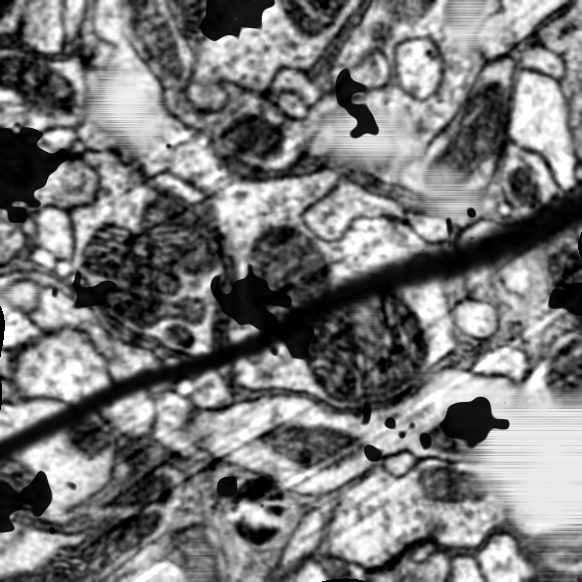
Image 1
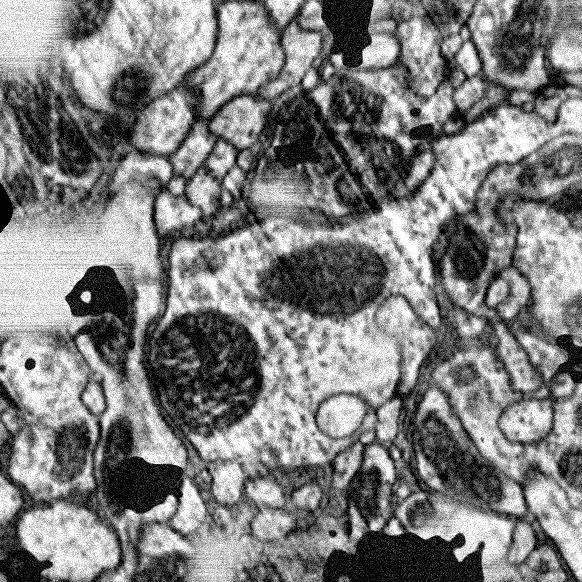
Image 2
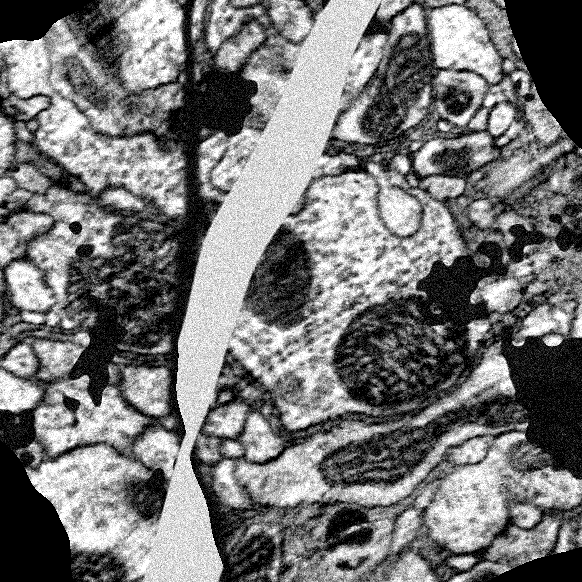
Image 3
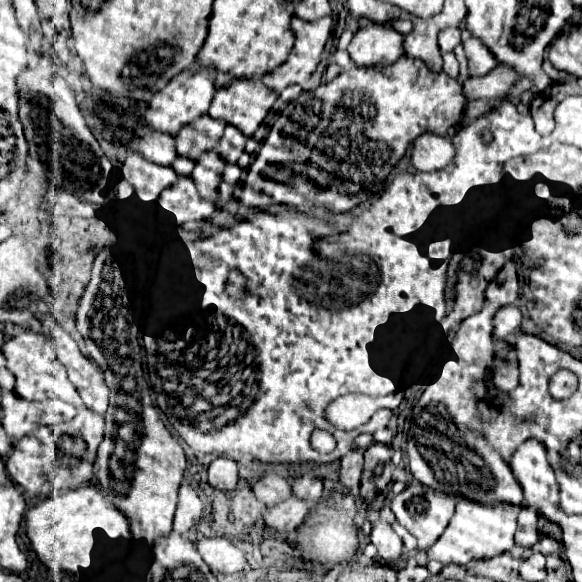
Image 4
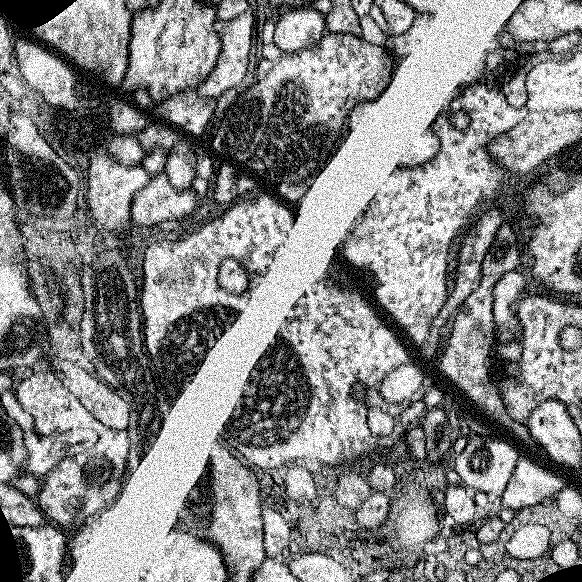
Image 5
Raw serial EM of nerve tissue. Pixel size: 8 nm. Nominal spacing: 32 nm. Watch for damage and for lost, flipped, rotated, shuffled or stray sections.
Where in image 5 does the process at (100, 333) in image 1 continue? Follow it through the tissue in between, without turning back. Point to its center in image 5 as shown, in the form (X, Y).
(235, 36)

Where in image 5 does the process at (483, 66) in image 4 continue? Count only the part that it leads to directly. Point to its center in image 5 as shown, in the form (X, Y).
(400, 17)

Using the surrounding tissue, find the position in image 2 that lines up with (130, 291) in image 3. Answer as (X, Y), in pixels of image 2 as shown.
(337, 136)

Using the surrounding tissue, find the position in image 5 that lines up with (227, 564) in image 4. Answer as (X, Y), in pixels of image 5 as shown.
(327, 580)

